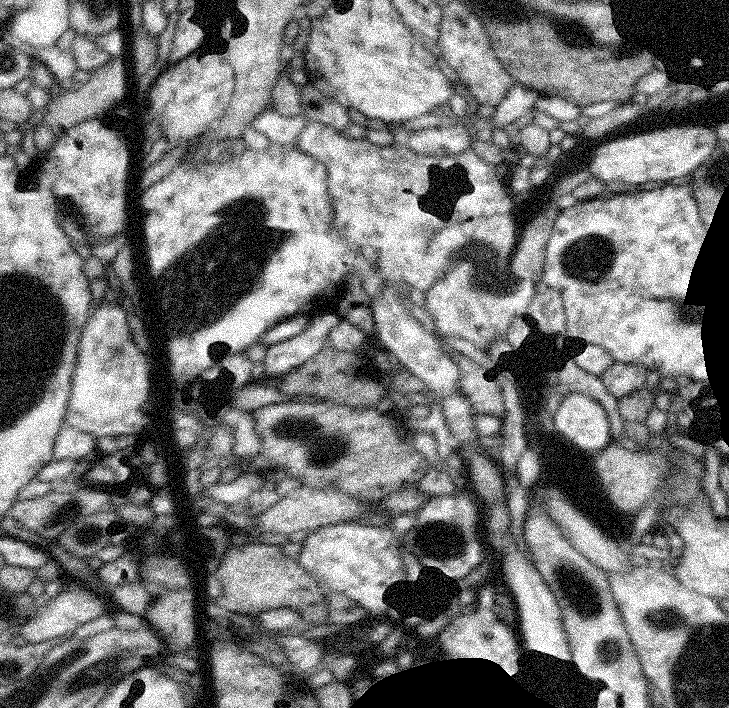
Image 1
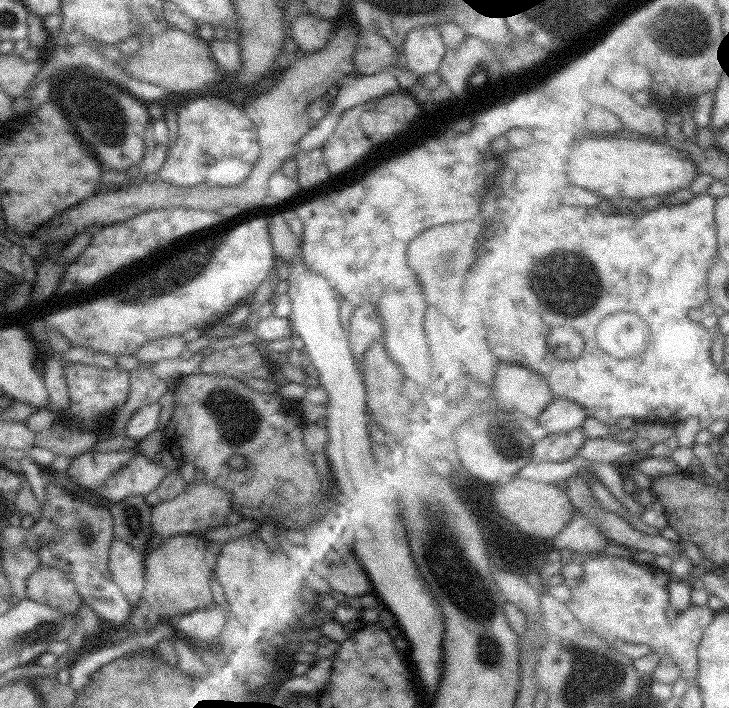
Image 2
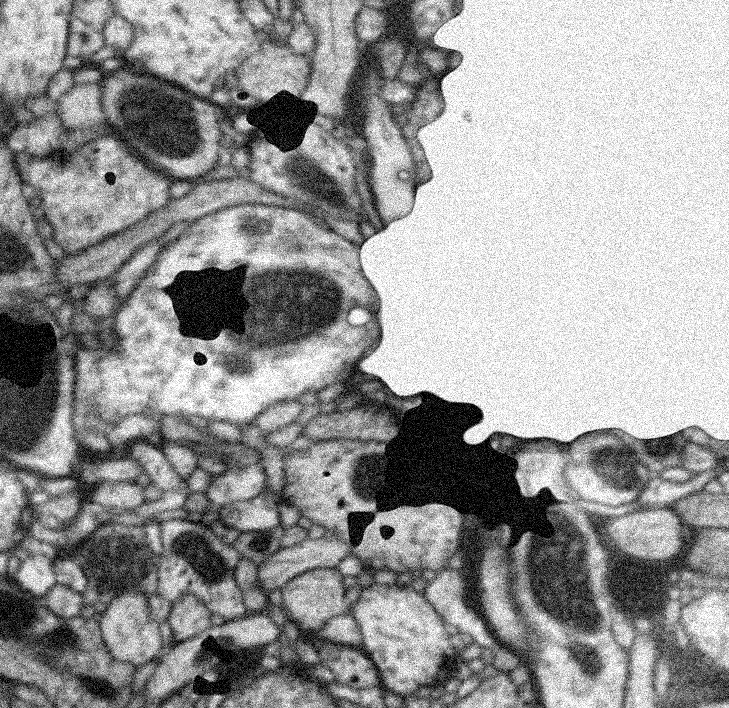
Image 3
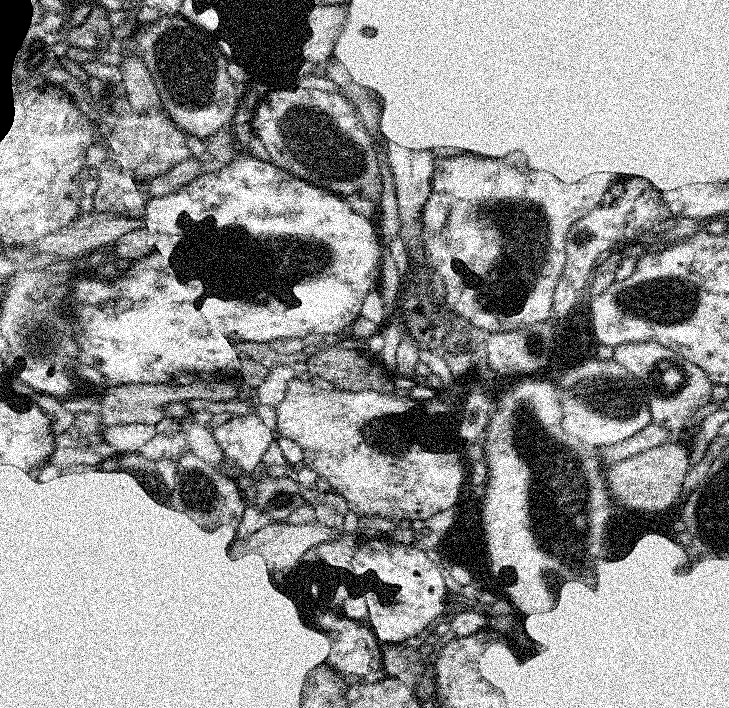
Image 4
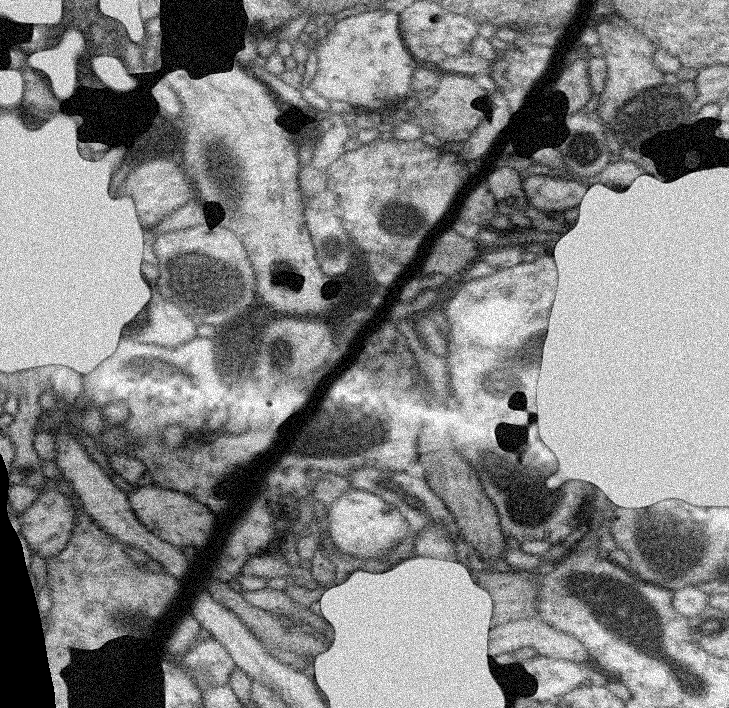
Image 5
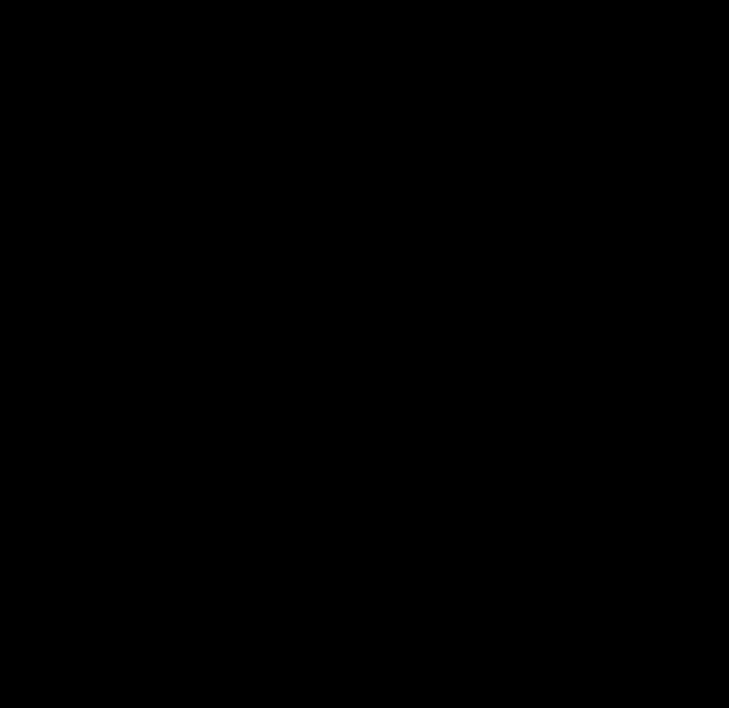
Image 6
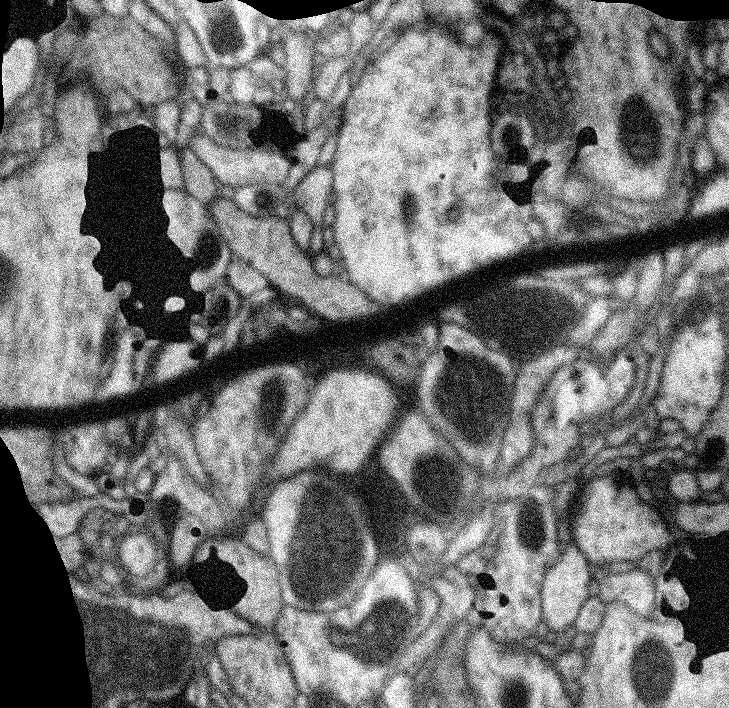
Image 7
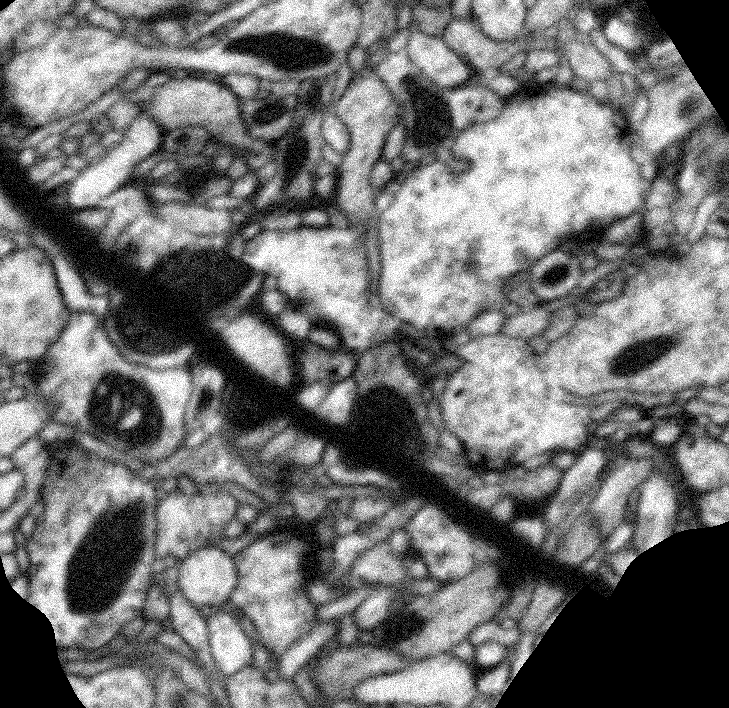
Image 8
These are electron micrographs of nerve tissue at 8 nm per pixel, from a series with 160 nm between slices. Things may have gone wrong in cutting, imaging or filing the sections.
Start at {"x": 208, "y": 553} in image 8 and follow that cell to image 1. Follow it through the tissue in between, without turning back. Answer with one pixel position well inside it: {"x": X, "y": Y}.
{"x": 668, "y": 154}

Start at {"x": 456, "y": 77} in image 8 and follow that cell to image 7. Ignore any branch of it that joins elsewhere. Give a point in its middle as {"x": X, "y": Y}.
{"x": 232, "y": 168}

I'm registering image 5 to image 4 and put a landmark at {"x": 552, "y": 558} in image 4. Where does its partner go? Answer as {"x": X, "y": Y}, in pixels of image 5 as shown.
{"x": 221, "y": 116}

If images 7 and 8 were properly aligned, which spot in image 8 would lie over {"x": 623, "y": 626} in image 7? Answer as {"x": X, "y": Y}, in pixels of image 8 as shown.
{"x": 194, "y": 658}

